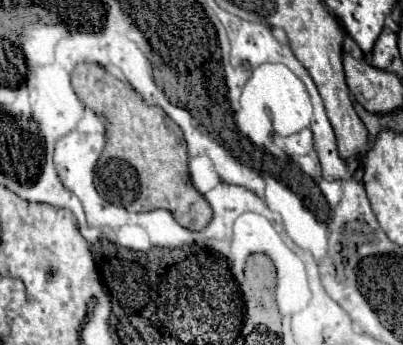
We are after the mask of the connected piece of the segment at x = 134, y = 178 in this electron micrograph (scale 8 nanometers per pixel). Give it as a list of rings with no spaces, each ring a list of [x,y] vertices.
[[[79,65],[73,79],[83,79],[77,85],[77,95],[83,101],[93,101],[97,117],[107,131],[107,147],[97,165],[95,187],[111,201],[121,203],[127,211],[167,209],[189,231],[201,231],[211,221],[211,207],[205,197],[193,187],[187,169],[187,143],[179,125],[175,125],[159,107],[151,107],[143,97],[111,77],[103,67]]]

